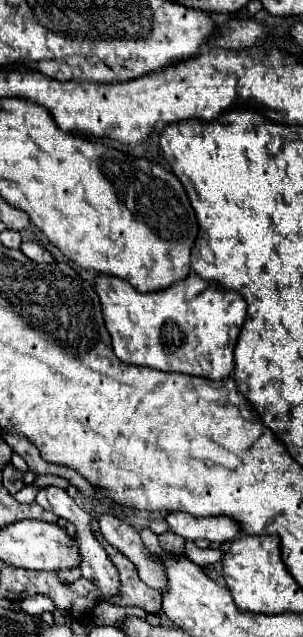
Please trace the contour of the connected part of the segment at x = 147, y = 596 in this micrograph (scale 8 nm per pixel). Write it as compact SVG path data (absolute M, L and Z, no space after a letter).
M96 531L96 539L102 543L102 547L106 549L110 561L116 565L118 575L120 575L120 591L116 597L112 597L114 605L134 605L134 607L144 609L146 613L160 613L162 609L160 591L154 591L152 587L142 583L134 563L130 563L126 555L122 555L112 545L108 545L104 537L100 535L100 531Z

